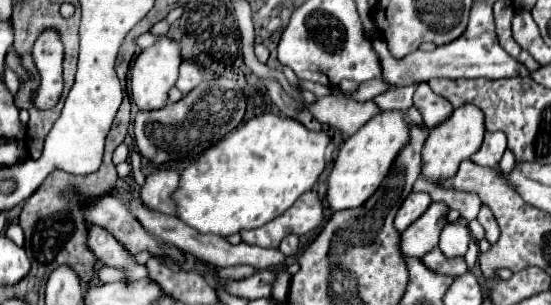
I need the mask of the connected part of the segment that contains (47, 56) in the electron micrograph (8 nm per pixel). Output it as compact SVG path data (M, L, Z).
M49 30L43 32L33 48L33 58L41 76L41 86L35 96L35 106L37 108L49 108L55 106L61 90L63 90L63 46L59 42L57 32Z

